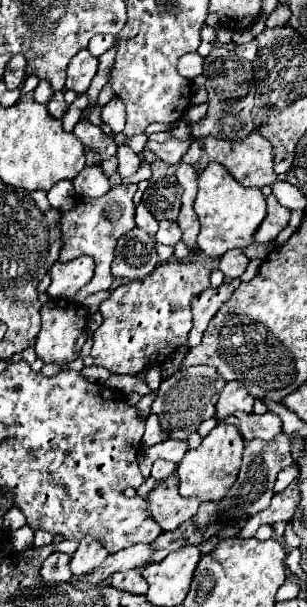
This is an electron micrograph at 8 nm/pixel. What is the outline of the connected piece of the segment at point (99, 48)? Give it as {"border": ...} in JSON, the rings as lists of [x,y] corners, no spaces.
{"border":[[[98,34],[98,36],[94,36],[94,38],[90,40],[88,50],[90,50],[94,56],[100,56],[100,54],[104,54],[112,44],[114,44],[114,36],[112,36],[112,34]]]}

